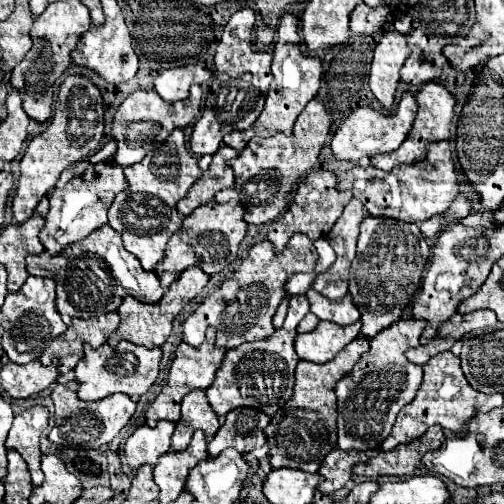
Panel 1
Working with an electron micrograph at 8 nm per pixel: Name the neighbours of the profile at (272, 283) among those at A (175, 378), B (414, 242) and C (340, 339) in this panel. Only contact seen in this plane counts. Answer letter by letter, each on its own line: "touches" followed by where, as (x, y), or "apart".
A: touches (193, 345)
B: apart
C: apart

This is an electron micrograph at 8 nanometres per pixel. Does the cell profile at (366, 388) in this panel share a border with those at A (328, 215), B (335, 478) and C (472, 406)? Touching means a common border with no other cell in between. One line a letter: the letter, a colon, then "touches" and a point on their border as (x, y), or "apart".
A: apart
B: touches (350, 450)
C: touches (403, 407)

